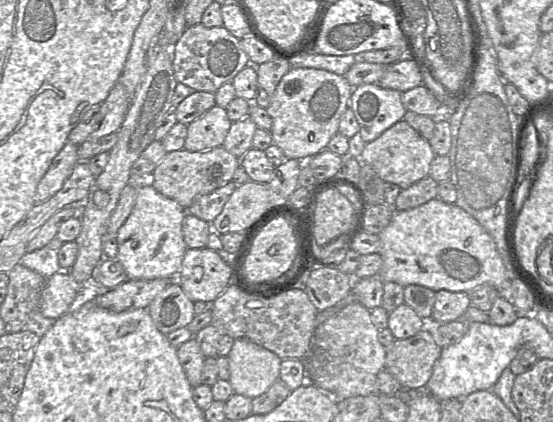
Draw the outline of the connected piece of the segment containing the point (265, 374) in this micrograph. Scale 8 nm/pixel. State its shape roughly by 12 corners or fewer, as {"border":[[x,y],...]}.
{"border":[[235,339],[228,382],[253,399],[279,379],[282,359]]}

